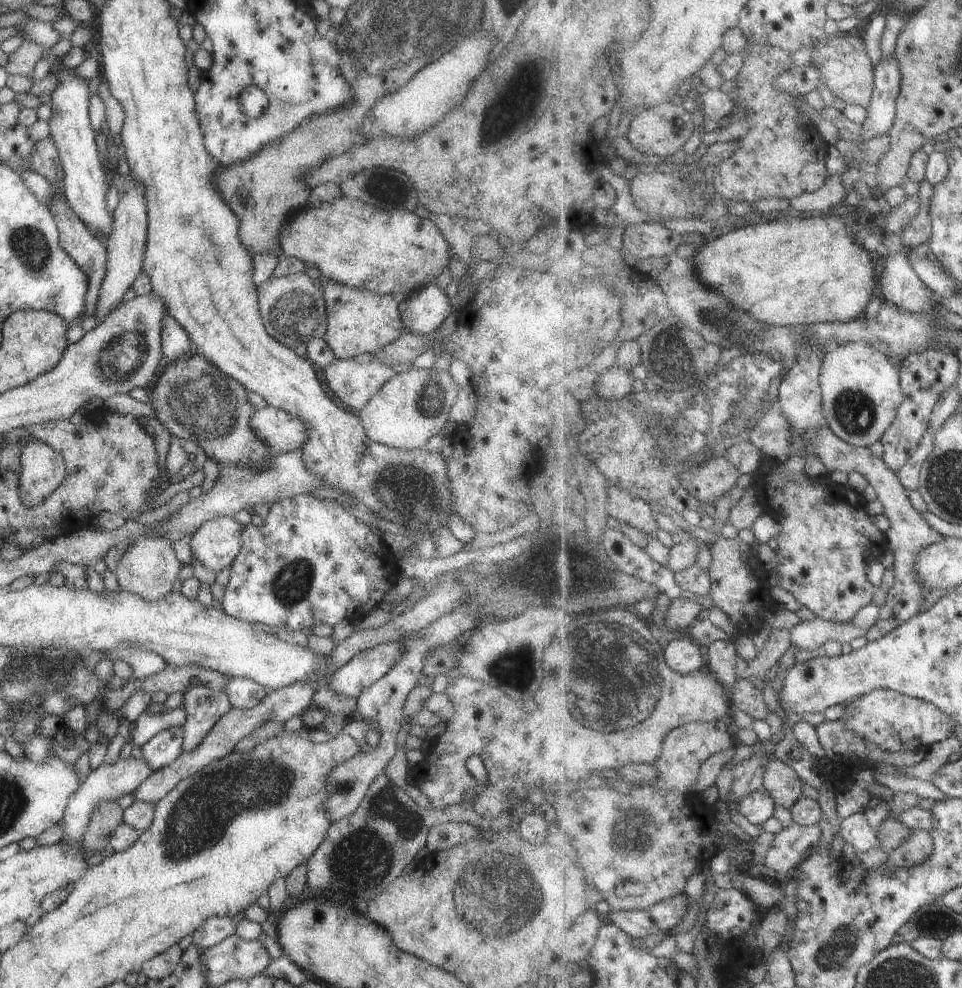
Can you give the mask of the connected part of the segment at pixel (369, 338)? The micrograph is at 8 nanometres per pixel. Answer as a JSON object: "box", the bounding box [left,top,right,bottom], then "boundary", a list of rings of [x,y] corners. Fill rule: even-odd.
{"box":[321,277,405,359],"boundary":[[[327,277],[321,283],[327,307],[327,332],[323,340],[336,358],[355,359],[368,352],[377,356],[384,346],[397,340],[405,331],[396,297],[352,289]]]}

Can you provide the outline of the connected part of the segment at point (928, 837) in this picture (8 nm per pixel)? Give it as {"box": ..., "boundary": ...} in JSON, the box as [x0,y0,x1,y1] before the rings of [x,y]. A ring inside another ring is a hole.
{"box":[888,830,936,868],"boundary":[[[917,830],[889,856],[888,862],[895,867],[912,868],[930,860],[934,852],[936,852],[936,844],[933,836],[926,830]]]}

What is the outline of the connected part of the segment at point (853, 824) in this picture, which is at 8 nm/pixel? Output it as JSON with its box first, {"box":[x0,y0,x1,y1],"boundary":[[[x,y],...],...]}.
{"box":[841,810,882,852],"boundary":[[[864,810],[841,821],[841,832],[845,842],[852,845],[856,852],[868,852],[872,848],[882,848],[877,832],[868,822]]]}

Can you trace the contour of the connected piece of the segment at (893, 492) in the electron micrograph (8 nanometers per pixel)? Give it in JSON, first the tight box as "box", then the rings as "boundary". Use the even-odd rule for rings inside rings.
{"box":[810,425,945,641],"boundary":[[[829,425],[822,428],[820,432],[812,432],[810,438],[814,438],[814,450],[818,452],[826,467],[825,473],[832,476],[836,472],[849,474],[856,471],[864,475],[874,487],[877,499],[882,500],[882,504],[886,508],[884,516],[888,516],[892,522],[892,528],[886,532],[886,536],[890,540],[888,542],[889,550],[895,557],[895,583],[889,589],[887,603],[882,607],[882,617],[876,622],[876,626],[870,630],[867,637],[869,641],[881,640],[922,613],[920,611],[922,604],[926,602],[931,591],[928,586],[924,586],[918,580],[918,574],[916,574],[918,556],[922,554],[922,550],[926,550],[934,544],[942,543],[945,536],[932,528],[924,516],[918,512],[919,510],[914,508],[914,504],[912,505],[910,496],[908,496],[907,488],[900,482],[901,478],[898,473],[887,466],[884,458],[878,458],[870,448],[858,447],[845,442],[840,436],[836,436]]]}

